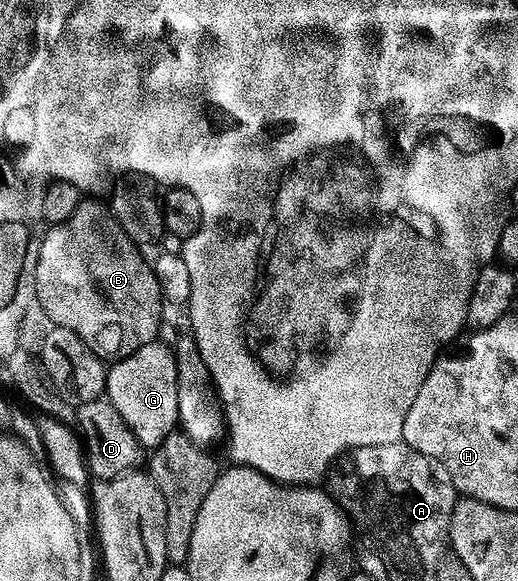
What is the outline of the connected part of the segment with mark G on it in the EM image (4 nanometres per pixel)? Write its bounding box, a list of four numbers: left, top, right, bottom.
[105,340,179,448]

